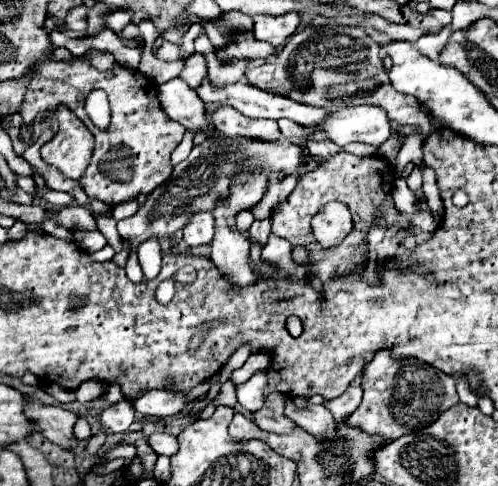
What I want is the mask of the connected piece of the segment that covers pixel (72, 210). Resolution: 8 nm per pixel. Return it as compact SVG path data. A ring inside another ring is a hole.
M65 206L57 210L57 220L65 228L79 228L79 230L97 230L93 214L83 206Z

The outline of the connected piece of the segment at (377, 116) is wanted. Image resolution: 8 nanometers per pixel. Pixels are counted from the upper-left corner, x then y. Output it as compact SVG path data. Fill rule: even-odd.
M349 106L329 110L319 124L313 124L303 132L303 138L309 138L317 130L323 130L337 146L365 142L379 148L391 136L389 118L377 106Z

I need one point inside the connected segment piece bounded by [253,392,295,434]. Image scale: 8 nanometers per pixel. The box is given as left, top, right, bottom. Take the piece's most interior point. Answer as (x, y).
(270, 417)

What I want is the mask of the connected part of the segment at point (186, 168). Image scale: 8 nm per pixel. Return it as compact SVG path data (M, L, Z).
M231 138L223 142L221 154L209 158L207 150L201 150L199 154L191 154L187 160L177 164L169 176L169 180L161 186L157 186L149 196L147 202L141 206L141 210L125 220L117 222L117 230L123 238L131 242L131 253L127 260L125 271L127 277L135 283L143 281L143 272L140 269L137 258L137 246L147 238L159 238L169 236L177 230L181 230L193 214L197 212L213 212L217 204L221 204L225 198L229 198L229 182L233 176L241 172L243 166L261 166L261 170L271 178L279 172L287 172L289 176L299 172L305 174L307 170L317 168L317 162L301 164L301 146L291 144L289 140L277 140L277 142L261 142L253 140L247 142L245 138Z

